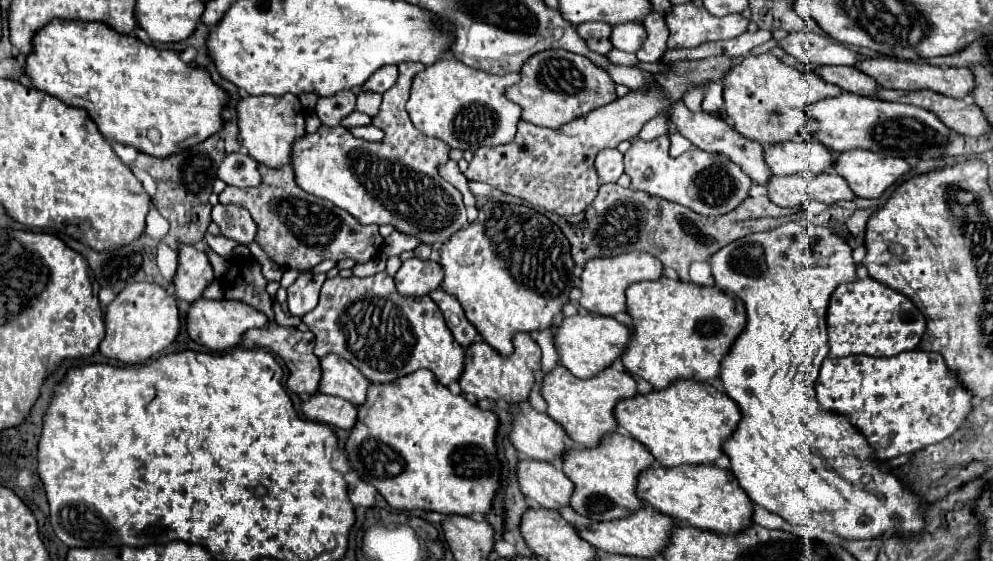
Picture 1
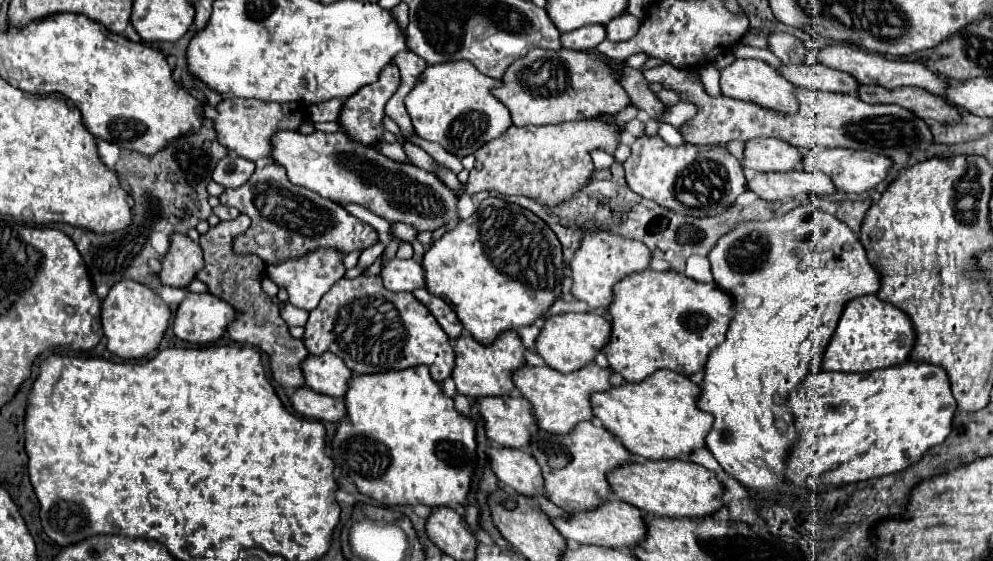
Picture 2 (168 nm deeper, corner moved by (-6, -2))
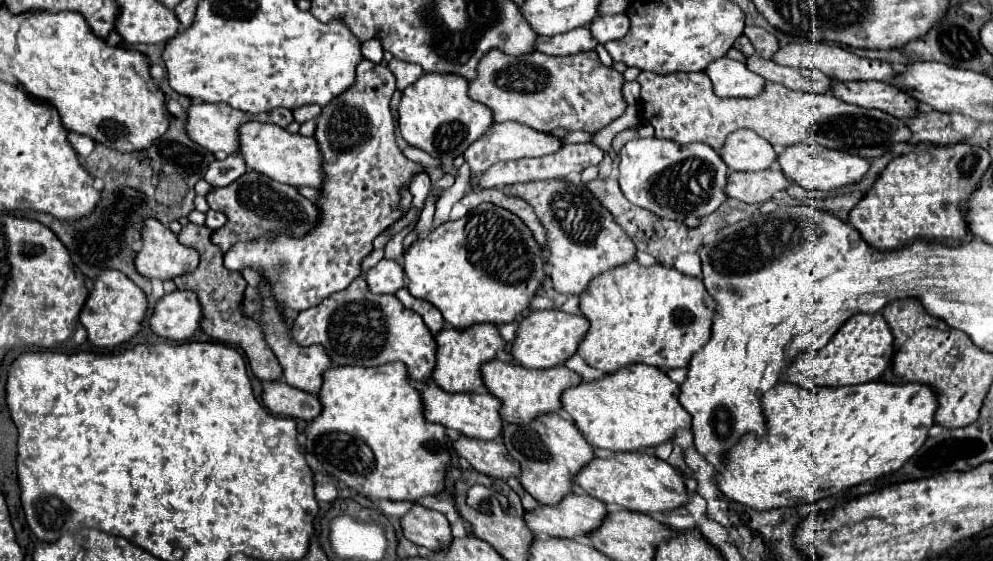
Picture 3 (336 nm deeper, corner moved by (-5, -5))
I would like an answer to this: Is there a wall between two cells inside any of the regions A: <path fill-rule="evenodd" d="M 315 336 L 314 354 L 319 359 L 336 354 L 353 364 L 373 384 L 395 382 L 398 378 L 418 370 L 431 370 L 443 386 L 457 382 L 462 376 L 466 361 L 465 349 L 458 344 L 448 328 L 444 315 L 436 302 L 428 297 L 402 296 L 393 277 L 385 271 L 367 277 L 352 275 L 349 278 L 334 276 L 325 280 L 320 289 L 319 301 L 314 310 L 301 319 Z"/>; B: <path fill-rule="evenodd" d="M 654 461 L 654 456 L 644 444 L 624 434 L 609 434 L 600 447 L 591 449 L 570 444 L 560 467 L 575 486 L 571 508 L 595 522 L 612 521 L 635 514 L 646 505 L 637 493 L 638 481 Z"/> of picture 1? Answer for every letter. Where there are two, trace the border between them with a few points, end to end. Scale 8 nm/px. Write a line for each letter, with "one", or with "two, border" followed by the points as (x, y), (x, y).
A: one
B: one

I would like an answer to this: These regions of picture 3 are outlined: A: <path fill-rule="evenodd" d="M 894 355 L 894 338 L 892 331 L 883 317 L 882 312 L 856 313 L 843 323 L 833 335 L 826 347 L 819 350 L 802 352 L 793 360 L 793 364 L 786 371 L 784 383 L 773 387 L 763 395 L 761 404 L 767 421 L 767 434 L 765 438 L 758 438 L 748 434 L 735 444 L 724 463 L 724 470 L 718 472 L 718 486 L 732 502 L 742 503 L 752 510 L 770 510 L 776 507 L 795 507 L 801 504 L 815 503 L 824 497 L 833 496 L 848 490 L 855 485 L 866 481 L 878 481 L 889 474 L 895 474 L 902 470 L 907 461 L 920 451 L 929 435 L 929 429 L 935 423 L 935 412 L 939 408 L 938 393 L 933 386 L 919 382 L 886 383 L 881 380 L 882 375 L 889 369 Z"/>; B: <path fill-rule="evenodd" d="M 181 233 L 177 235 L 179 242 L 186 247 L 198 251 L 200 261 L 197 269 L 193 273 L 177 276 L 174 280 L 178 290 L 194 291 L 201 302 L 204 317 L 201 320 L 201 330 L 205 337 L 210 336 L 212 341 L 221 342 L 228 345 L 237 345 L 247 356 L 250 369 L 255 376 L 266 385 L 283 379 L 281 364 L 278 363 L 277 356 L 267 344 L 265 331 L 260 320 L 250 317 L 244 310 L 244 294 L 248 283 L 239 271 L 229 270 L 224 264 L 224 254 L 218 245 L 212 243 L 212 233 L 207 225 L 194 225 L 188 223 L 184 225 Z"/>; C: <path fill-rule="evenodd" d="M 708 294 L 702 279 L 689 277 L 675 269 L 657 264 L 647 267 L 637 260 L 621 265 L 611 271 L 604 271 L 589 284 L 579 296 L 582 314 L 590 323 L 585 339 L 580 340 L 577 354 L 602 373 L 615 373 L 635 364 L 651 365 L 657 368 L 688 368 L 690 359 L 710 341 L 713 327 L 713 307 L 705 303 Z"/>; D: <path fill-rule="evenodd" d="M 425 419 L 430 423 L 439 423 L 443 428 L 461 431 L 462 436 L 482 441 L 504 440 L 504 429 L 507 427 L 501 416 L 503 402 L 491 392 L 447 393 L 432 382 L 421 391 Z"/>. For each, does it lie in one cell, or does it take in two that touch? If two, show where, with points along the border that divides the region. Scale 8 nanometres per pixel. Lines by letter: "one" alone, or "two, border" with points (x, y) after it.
A: two, border (880, 380), (875, 379), (847, 385), (823, 385), (817, 387), (784, 382)
B: one
C: one
D: one

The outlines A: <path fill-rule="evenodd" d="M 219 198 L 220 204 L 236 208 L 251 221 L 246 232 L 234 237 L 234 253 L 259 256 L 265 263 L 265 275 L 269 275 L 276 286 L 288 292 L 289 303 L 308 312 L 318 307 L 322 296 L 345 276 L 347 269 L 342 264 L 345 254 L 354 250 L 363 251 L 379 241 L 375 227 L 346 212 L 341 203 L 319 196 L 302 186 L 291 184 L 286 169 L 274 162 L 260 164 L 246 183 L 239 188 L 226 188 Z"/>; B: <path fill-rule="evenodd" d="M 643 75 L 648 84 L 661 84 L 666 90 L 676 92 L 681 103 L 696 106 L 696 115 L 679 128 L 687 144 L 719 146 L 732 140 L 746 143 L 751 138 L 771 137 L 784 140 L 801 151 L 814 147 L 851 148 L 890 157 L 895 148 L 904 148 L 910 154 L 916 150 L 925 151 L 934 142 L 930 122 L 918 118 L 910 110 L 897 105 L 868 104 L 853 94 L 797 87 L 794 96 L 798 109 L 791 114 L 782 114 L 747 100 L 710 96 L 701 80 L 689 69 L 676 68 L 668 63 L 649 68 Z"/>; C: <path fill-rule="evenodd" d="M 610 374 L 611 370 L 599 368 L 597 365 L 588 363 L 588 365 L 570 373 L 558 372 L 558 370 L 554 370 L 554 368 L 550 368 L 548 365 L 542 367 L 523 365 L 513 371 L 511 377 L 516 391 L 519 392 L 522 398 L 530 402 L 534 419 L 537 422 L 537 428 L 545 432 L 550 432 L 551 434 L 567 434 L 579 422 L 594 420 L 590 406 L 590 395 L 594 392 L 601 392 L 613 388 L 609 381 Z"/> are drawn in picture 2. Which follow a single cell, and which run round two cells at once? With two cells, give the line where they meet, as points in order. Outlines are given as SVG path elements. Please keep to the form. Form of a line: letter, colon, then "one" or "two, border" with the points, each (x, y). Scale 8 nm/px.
A: two, border (344, 254), (335, 248), (318, 247), (275, 264), (265, 263)
B: one
C: one

